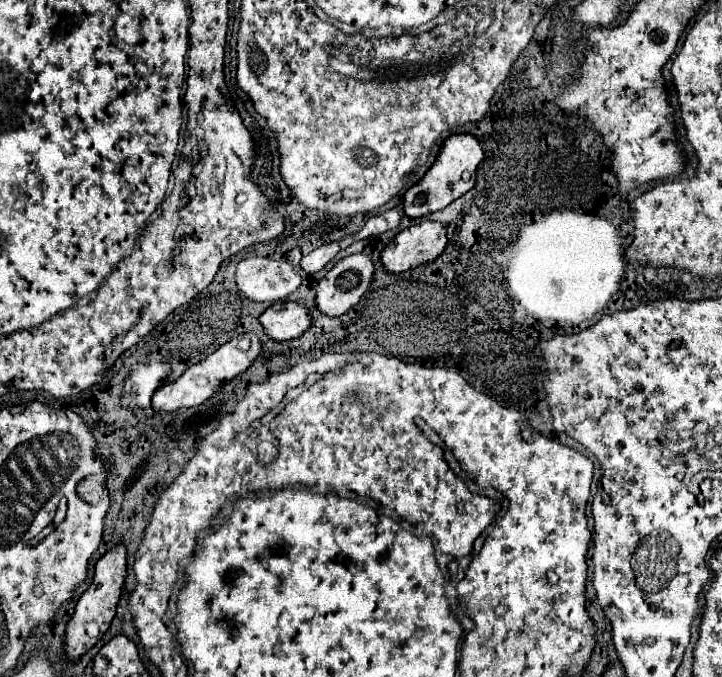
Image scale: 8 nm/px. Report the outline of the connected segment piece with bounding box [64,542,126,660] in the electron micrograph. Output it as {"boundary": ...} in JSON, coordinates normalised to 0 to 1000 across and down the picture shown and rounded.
{"boundary":[[[166,801],[166,804],[161,804],[155,812],[150,812],[133,830],[127,863],[111,880],[111,886],[105,889],[105,904],[102,904],[100,916],[94,919],[94,928],[91,928],[91,951],[89,951],[89,960],[91,960],[91,966],[94,966],[97,975],[108,975],[152,928],[152,919],[155,919],[155,913],[161,907],[161,892],[166,886],[166,874],[169,874],[172,857],[175,857],[175,806]]]}

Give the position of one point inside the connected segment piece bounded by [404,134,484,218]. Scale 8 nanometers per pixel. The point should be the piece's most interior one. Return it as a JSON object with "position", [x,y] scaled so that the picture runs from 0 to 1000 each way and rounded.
{"position":[626,258]}

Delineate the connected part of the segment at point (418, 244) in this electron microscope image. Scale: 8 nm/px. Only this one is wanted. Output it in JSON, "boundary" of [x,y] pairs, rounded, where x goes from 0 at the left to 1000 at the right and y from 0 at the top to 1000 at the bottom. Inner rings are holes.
{"boundary":[[[587,325],[551,343],[529,372],[537,402],[560,402],[590,387],[601,387],[618,366],[618,337],[609,328]]]}

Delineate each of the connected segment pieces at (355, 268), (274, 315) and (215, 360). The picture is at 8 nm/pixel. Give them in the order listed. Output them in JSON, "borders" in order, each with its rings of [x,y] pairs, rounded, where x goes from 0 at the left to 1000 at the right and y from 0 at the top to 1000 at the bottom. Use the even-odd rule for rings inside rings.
{"borders":[[[[488,375],[465,387],[438,422],[438,452],[452,467],[474,467],[496,449],[518,408],[512,375]]],[[[382,446],[360,467],[360,476],[374,499],[404,502],[432,482],[432,467],[416,446]]],[[[341,490],[335,496],[321,499],[319,505],[305,511],[296,523],[291,523],[280,535],[263,541],[247,561],[222,570],[211,585],[211,603],[219,609],[241,609],[249,603],[266,603],[266,600],[283,597],[288,588],[294,588],[299,579],[305,579],[305,573],[313,564],[319,564],[330,552],[341,549],[346,544],[346,538],[360,526],[360,520],[363,520],[363,505],[355,493]]]]}

